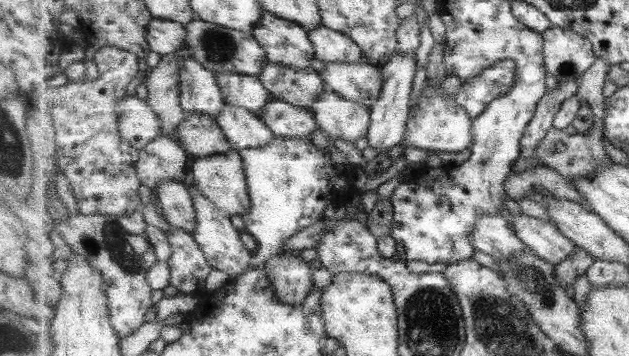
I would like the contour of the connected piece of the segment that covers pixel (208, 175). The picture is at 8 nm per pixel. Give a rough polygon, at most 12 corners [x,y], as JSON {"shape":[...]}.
{"shape":[[236,149],[192,161],[192,182],[227,216],[252,207]]}

